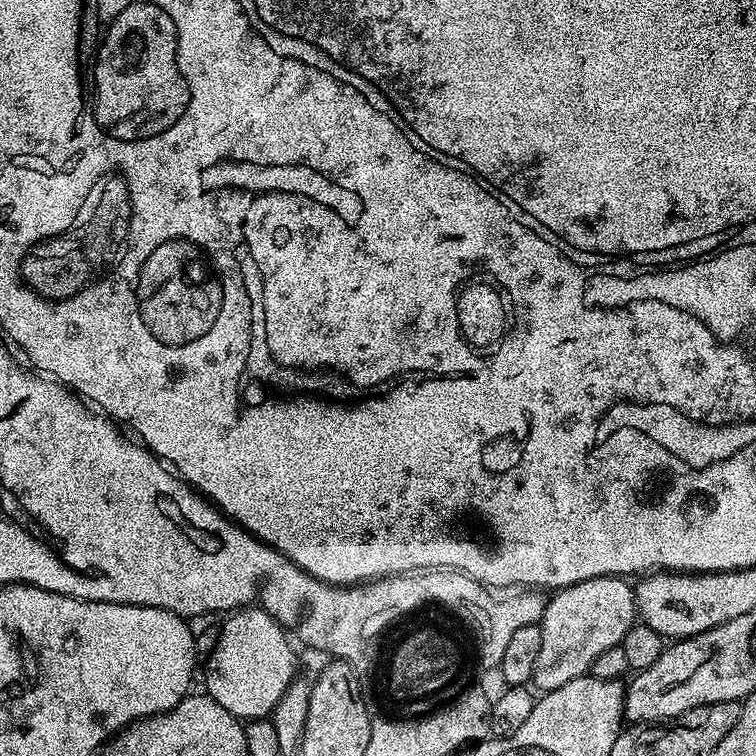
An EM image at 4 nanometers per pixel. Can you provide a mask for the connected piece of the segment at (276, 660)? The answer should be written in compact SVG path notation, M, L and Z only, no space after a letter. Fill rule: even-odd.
M255 606L241 608L225 620L208 665L202 668L207 695L241 722L271 717L282 694L298 676L293 641L274 617Z

